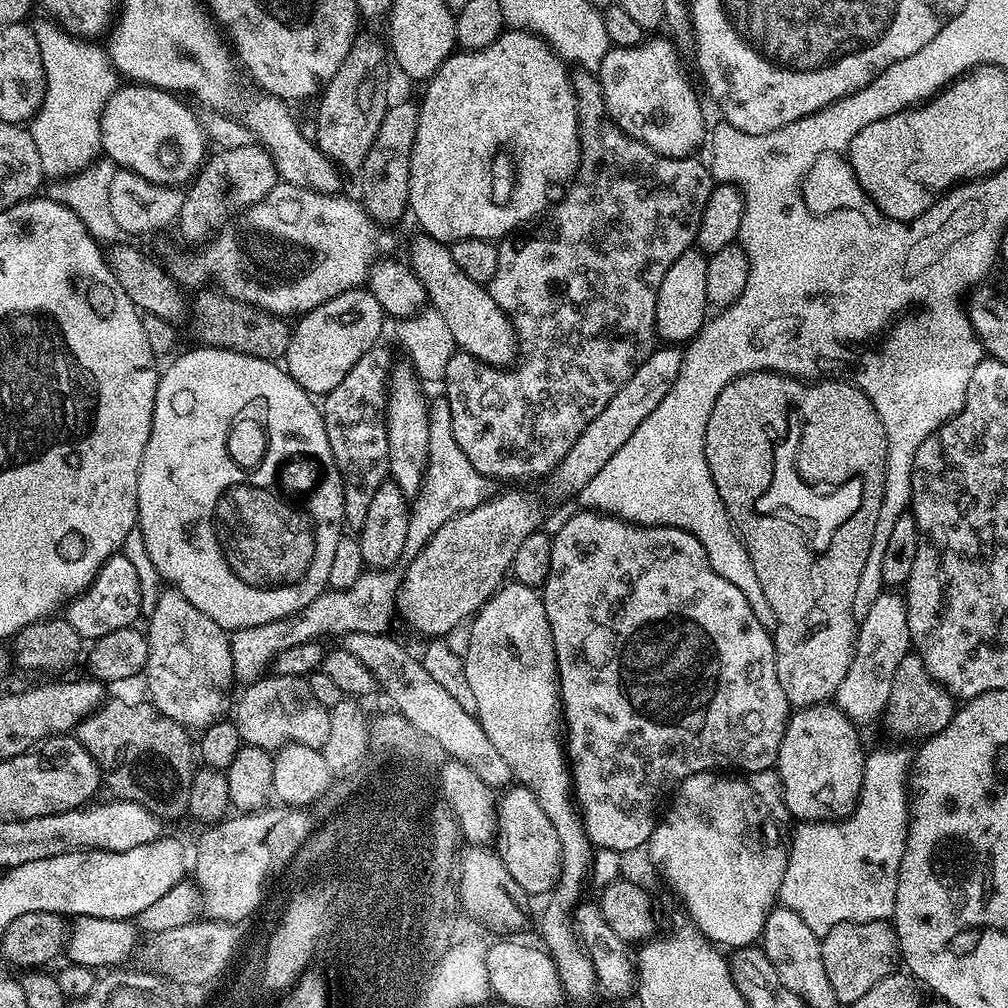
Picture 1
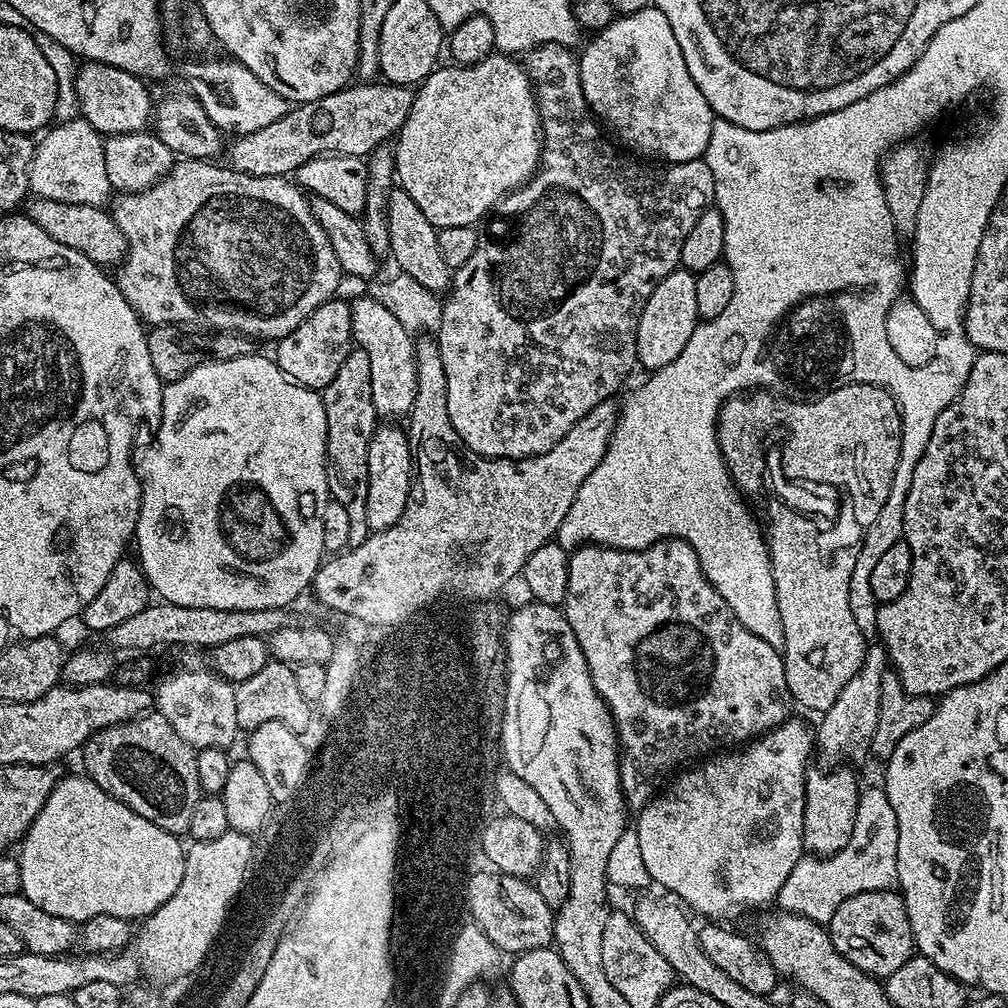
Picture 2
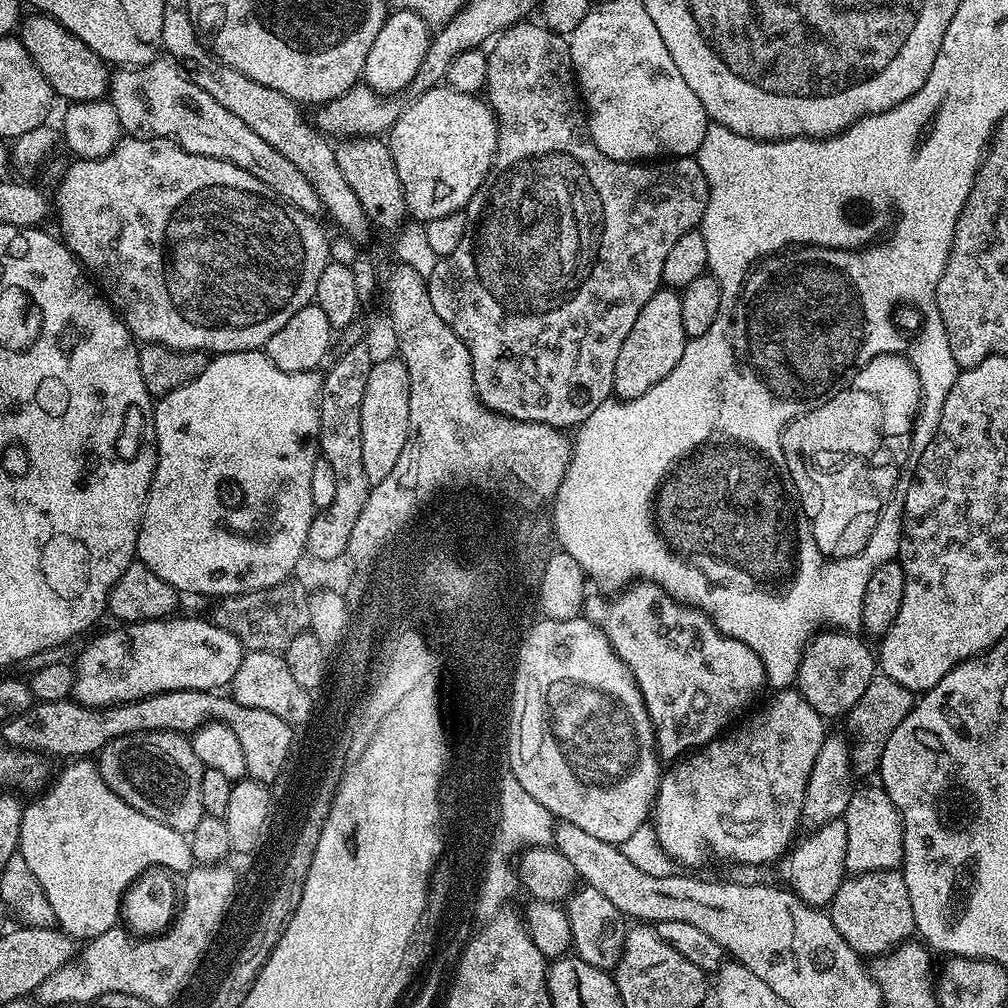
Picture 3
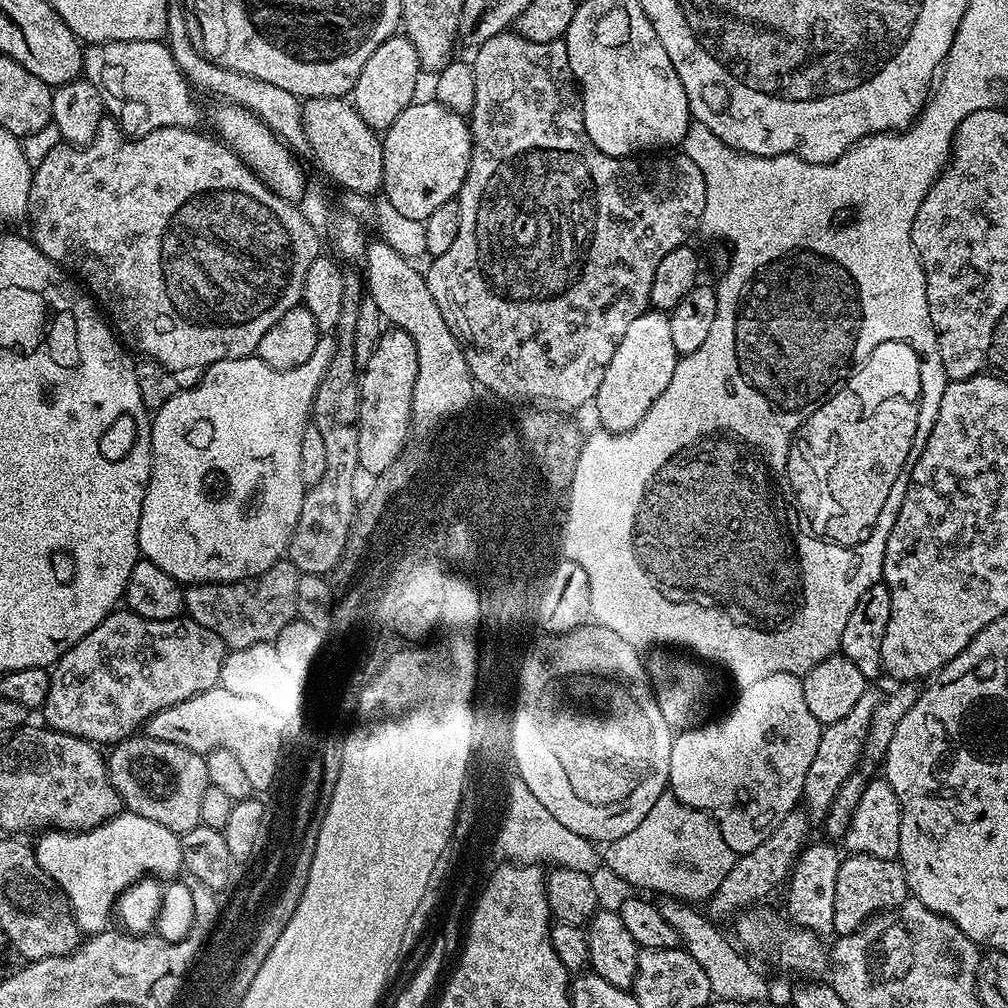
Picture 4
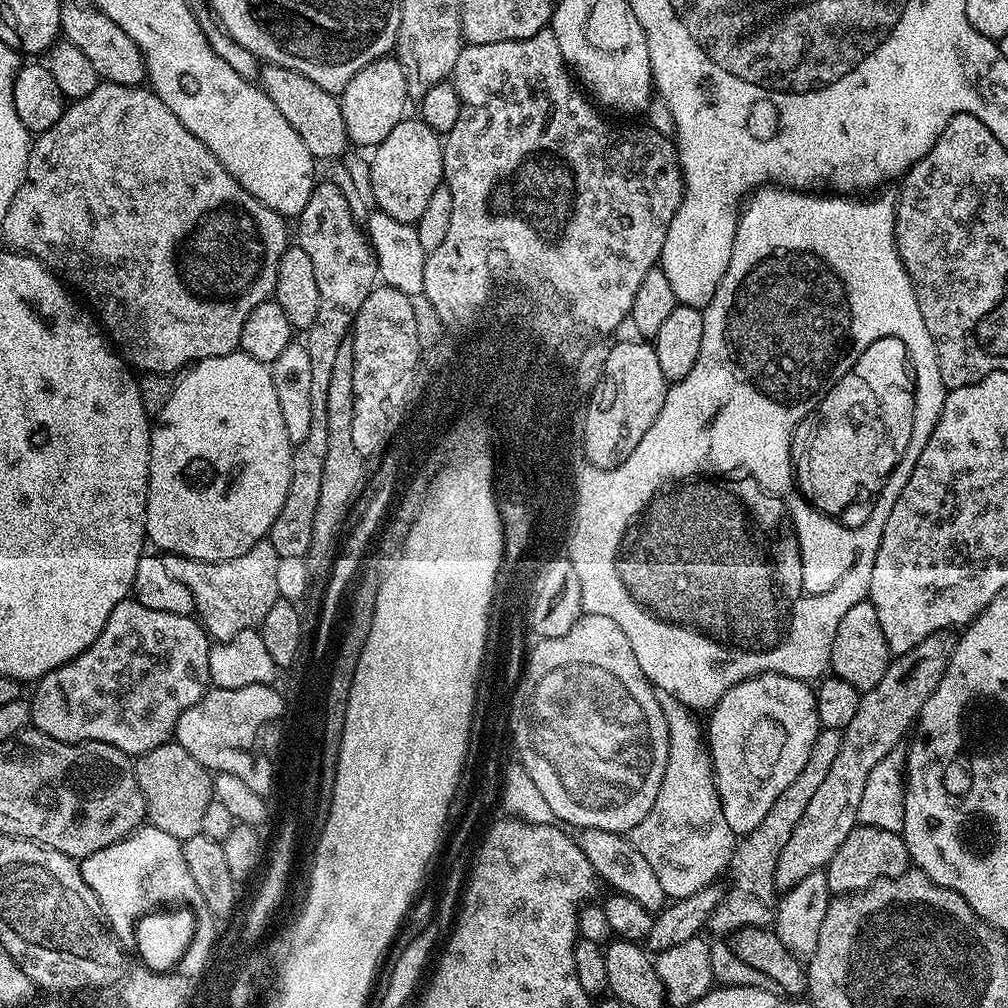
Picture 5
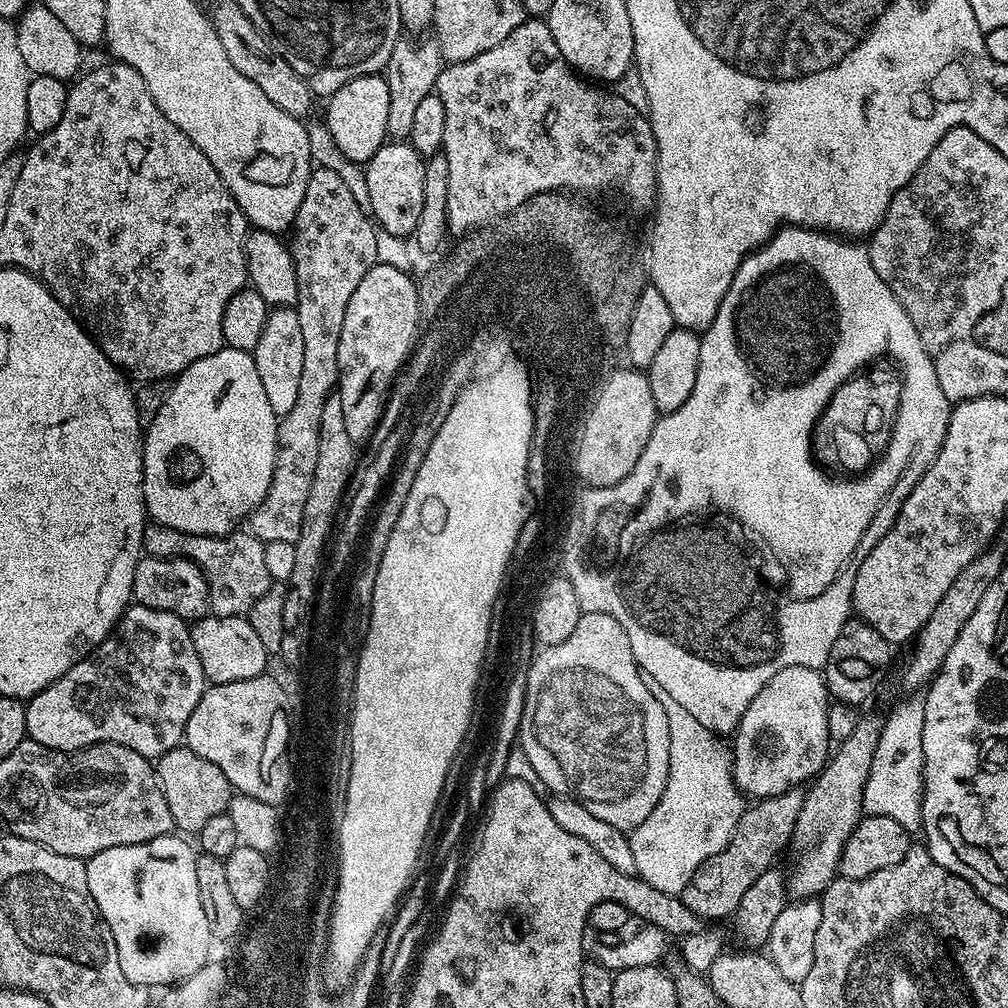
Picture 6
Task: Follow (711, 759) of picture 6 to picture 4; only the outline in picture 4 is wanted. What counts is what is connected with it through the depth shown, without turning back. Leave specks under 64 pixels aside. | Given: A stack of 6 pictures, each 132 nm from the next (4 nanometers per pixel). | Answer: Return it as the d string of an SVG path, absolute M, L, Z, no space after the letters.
M665 794L650 806L650 814L646 814L630 834L607 841L605 848L608 849L603 849L602 864L626 883L633 884L636 887L633 889L653 888L664 898L704 902L714 891L712 836L714 840L714 824L708 813L688 808L675 796Z

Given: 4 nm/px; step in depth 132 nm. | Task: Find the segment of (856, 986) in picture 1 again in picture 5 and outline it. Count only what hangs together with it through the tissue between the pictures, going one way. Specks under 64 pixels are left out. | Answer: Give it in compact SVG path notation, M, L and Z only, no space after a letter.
M860 824L854 830L850 830L846 842L838 846L838 854L830 858L826 871L833 897L838 897L851 896L853 892L866 890L879 880L892 880L909 871L909 868L908 847L901 833L878 830L874 826Z

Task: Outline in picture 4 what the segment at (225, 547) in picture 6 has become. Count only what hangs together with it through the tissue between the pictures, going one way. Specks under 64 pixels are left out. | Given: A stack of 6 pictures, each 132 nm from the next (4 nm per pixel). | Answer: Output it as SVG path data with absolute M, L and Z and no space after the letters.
M281 558L262 574L249 580L235 580L229 584L189 584L184 588L184 607L198 626L214 630L222 638L225 649L254 646L258 642L275 641L278 630L286 622L297 619L297 572L291 560Z

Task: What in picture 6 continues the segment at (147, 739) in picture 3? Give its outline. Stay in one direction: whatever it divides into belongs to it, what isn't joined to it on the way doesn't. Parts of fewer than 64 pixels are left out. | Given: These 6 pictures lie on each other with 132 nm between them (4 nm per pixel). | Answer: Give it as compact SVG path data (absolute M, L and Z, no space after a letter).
M181 746L158 757L154 767L162 794L166 794L166 806L170 806L172 823L181 833L199 834L202 826L206 826L207 820L214 818L214 814L227 812L234 789L226 774L222 774L214 762L206 762L206 758L194 754L194 750Z

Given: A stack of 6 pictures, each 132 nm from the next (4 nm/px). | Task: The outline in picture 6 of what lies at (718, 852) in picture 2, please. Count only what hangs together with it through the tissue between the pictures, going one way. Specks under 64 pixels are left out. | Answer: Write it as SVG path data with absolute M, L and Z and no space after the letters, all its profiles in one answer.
M786 666L771 676L754 702L746 706L734 733L736 745L730 748L732 777L741 793L752 798L777 796L820 775L830 755L826 730L829 703L828 688L817 669Z

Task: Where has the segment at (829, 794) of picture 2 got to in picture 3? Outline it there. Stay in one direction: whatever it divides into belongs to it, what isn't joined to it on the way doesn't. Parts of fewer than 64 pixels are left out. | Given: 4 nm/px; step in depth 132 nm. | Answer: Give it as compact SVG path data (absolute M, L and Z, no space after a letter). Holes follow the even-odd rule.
M843 819L831 820L820 828L811 829L808 837L797 843L787 853L784 864L784 876L787 887L795 892L799 900L804 900L814 908L823 909L831 905L838 886L846 879L846 838L848 831ZM797 847L797 848L796 848ZM796 848L796 849L795 849ZM788 860L788 861L787 861Z

